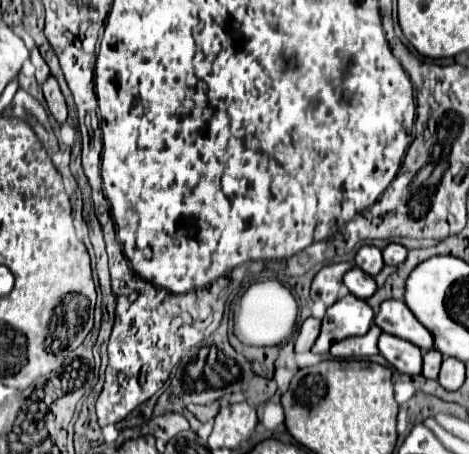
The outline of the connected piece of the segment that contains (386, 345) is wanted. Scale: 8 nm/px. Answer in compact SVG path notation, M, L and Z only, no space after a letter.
M382 334L378 340L380 354L402 374L420 374L422 372L422 354L420 348L390 334Z

